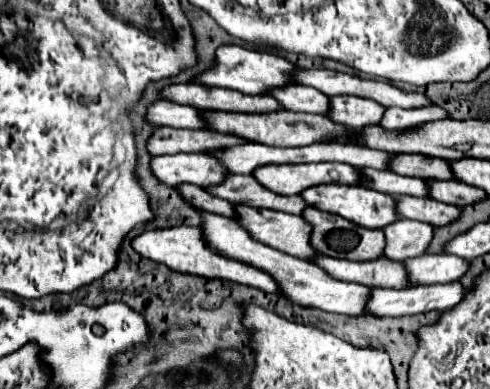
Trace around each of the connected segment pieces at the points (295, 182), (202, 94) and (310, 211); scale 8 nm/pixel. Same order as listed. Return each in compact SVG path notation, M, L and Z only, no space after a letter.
M297 164L297 166L261 166L253 176L271 192L293 196L319 184L359 186L361 172L349 164Z
M173 84L163 90L167 100L189 104L205 110L229 110L229 112L277 112L281 104L273 96L247 96L237 90L215 88L205 84Z
M307 208L303 212L303 218L313 226L311 244L325 256L367 262L367 260L377 260L385 254L383 252L385 250L385 234L383 232L373 232L369 228L357 228L357 224L349 224L349 220L341 220L341 216L333 216L329 212L319 212L317 208Z

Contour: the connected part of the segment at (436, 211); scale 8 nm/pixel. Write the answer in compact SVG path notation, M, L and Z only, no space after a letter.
M403 196L397 204L397 210L403 218L429 222L431 226L447 226L451 220L461 216L459 206L443 204L433 198L415 198L415 196Z

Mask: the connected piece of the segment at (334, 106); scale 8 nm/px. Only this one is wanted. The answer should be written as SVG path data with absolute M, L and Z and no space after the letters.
M333 96L331 98L331 110L329 118L351 126L351 128L365 128L381 122L381 116L385 114L385 106L377 104L375 100L359 98L359 96Z

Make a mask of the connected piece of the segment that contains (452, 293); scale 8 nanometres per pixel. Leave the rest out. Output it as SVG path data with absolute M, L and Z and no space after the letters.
M461 282L411 286L405 290L373 288L367 310L373 316L413 316L423 312L445 312L455 308L465 296Z

